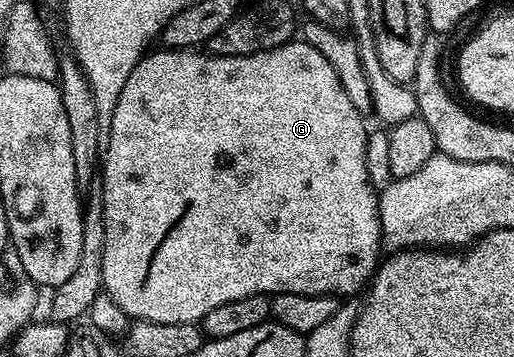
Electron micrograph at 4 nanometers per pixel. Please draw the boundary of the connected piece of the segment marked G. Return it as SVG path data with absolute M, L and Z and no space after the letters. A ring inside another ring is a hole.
M294 38L266 52L246 56L218 56L205 50L150 51L131 70L111 126L103 144L103 159L99 164L99 183L103 198L105 245L103 246L103 292L134 321L195 324L204 321L215 306L227 306L248 296L264 296L279 292L304 296L353 298L373 279L383 256L381 220L377 209L378 189L367 178L366 117L347 98L335 66L304 39Z

